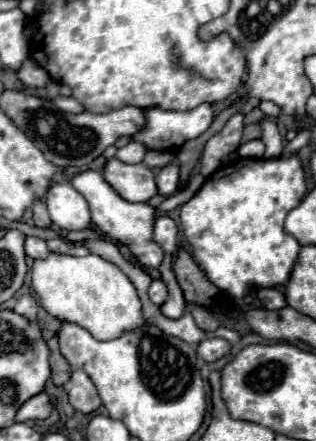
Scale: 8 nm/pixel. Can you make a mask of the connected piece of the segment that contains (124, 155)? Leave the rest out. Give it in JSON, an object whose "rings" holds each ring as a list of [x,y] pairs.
{"rings":[[[130,141],[128,145],[124,145],[122,149],[118,149],[116,157],[124,163],[142,163],[144,159],[144,153],[146,153],[146,147],[142,143],[136,143],[136,141]]]}

